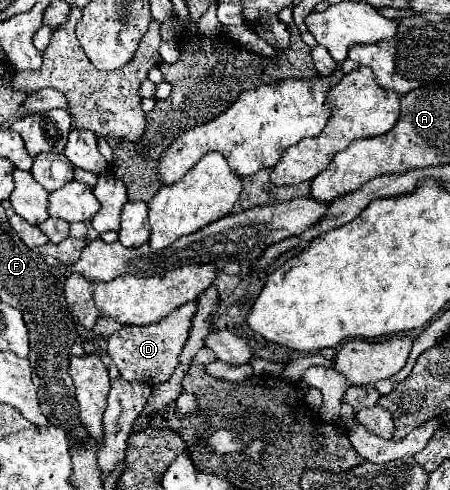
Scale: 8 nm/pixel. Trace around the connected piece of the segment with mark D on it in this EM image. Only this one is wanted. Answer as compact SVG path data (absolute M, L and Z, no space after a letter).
M188 302L180 306L176 312L170 312L160 324L150 326L126 326L120 332L114 332L108 338L108 354L114 360L120 376L128 382L142 382L152 386L158 386L166 380L170 380L172 372L176 370L178 354L188 338L192 316L196 312L196 302Z

